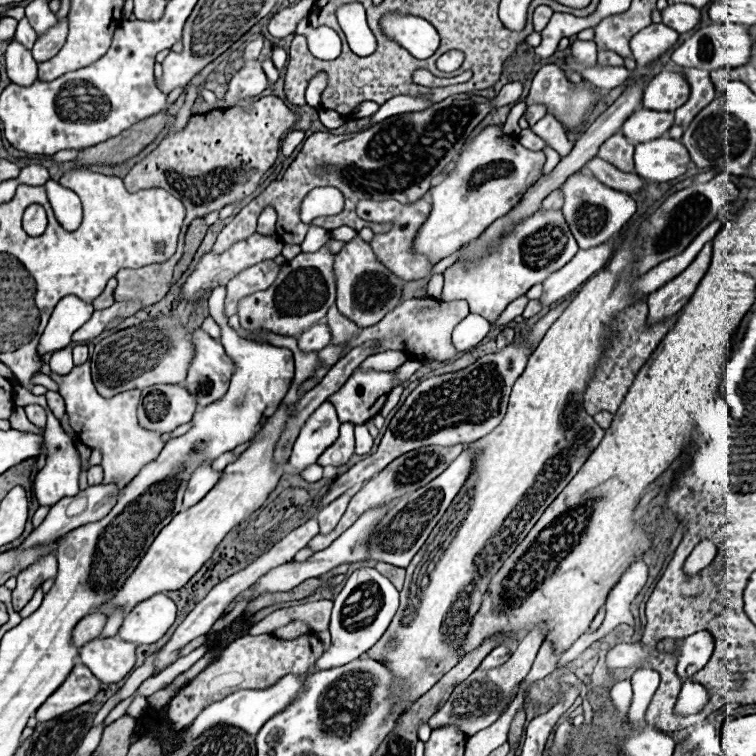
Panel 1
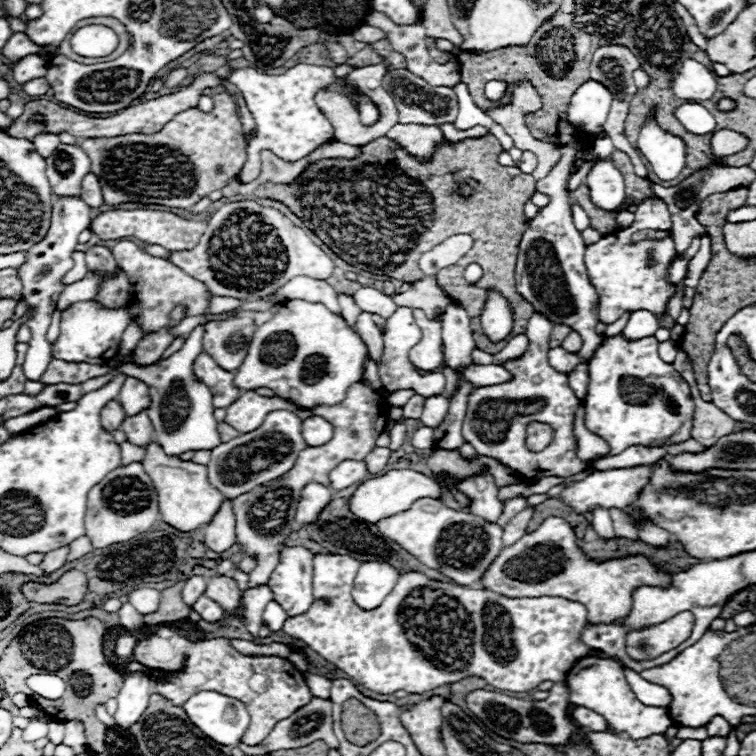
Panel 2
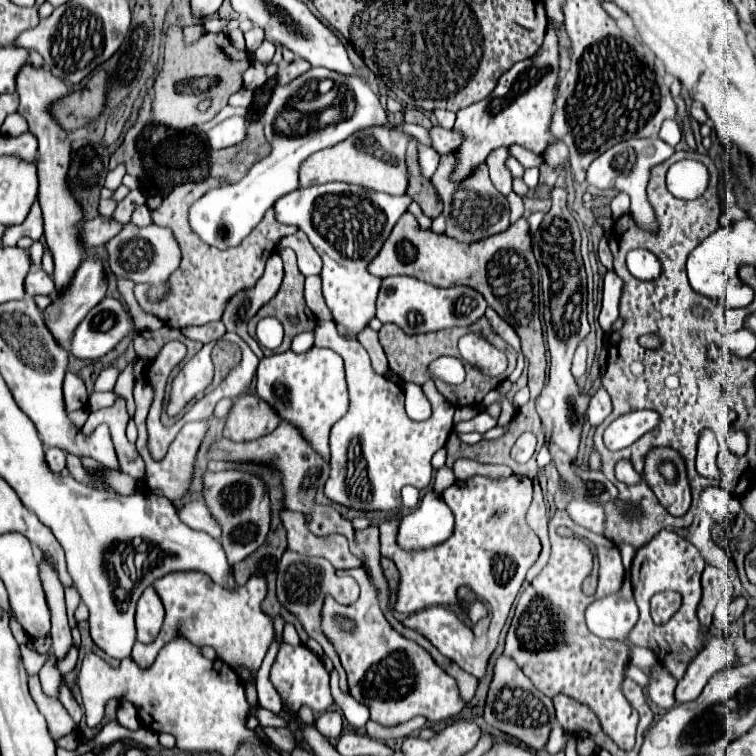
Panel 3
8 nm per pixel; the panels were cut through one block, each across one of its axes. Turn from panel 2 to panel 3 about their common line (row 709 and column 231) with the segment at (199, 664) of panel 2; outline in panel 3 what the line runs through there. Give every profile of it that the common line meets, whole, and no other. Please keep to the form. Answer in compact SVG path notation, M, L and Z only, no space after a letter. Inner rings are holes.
M216 178L176 186L164 198L162 206L152 212L154 224L168 226L168 228L174 230L174 236L176 236L176 240L182 248L182 262L180 262L180 268L172 274L172 286L168 286L168 292L166 292L164 298L160 298L158 302L150 302L146 292L136 292L136 298L138 298L138 304L146 312L158 316L170 328L180 330L180 328L186 328L186 326L202 326L202 324L220 320L228 300L236 292L248 290L248 288L252 288L252 284L256 284L256 280L260 280L260 276L264 274L266 260L274 254L278 242L284 236L296 232L294 226L280 224L274 218L274 212L268 210L268 214L262 218L262 222L240 242L238 248L218 250L218 248L212 248L212 246L204 244L196 236L196 232L190 230L188 208L198 200L198 196L204 196L204 192L208 192L212 188L220 188L220 186L222 186L222 180L216 180Z

